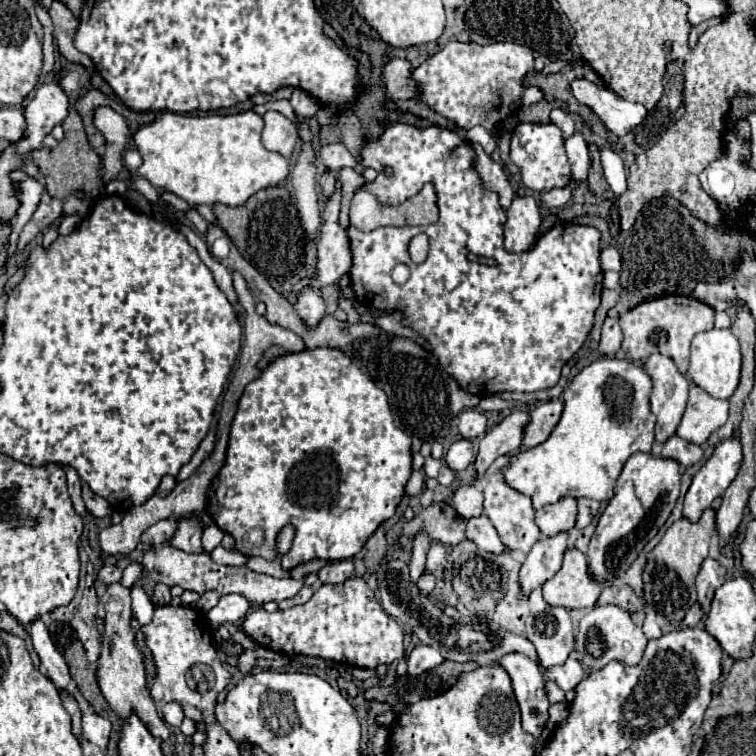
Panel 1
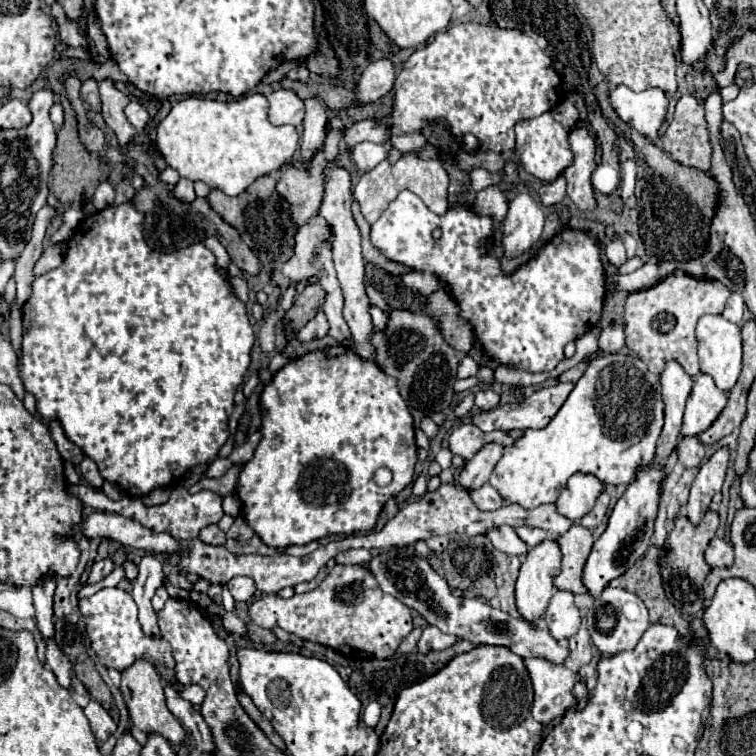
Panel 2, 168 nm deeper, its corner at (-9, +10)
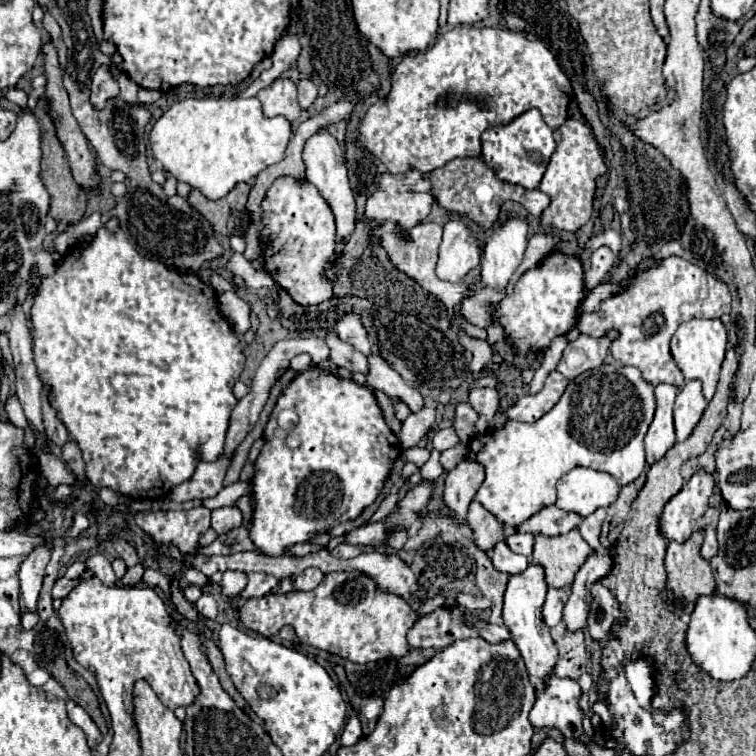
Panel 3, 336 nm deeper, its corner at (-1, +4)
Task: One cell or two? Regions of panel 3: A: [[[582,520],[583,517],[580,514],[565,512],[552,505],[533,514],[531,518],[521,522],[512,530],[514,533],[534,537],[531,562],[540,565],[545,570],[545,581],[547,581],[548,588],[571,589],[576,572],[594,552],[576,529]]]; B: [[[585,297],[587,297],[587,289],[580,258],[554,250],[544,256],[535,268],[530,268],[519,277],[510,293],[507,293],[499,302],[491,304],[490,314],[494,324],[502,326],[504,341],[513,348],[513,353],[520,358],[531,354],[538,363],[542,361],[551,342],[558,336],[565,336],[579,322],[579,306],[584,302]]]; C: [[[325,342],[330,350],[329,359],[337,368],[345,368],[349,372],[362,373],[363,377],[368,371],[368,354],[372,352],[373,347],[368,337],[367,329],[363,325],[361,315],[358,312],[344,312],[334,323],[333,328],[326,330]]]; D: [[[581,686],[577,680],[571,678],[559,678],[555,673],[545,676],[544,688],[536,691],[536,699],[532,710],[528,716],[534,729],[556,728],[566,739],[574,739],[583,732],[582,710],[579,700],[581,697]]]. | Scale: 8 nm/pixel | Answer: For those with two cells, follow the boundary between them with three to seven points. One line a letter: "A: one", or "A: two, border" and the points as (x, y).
A: two, border (575, 529), (560, 535), (550, 536), (539, 533), (534, 537)
B: one
C: two, border (334, 327), (339, 337), (367, 356)
D: one

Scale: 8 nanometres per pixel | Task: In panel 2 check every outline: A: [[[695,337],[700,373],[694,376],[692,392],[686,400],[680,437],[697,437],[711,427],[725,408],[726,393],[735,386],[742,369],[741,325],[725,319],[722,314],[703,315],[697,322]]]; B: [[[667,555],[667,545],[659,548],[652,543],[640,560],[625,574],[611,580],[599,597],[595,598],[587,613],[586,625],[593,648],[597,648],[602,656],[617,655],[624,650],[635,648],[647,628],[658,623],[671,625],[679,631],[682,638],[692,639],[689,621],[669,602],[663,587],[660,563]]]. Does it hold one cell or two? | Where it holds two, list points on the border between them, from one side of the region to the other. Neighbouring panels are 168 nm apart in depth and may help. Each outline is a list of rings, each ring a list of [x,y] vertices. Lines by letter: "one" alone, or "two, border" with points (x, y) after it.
A: two, border (700, 373), (707, 373), (725, 393)
B: two, border (609, 585), (622, 587), (634, 593), (647, 608), (650, 624)

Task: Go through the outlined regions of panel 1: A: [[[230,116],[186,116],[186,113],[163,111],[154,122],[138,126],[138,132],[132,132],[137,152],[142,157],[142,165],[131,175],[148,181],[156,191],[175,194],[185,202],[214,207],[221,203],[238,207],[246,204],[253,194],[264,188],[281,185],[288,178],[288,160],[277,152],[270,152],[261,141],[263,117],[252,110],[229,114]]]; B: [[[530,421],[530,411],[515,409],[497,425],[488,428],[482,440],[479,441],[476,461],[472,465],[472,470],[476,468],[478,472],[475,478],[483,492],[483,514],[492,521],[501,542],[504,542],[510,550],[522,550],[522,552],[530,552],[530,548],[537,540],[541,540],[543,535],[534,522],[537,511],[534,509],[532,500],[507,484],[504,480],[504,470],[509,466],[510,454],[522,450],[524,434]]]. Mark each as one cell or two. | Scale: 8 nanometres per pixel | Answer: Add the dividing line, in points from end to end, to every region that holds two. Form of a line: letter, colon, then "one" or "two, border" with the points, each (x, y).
A: one
B: two, border (509, 455), (500, 455), (483, 472), (478, 480)

